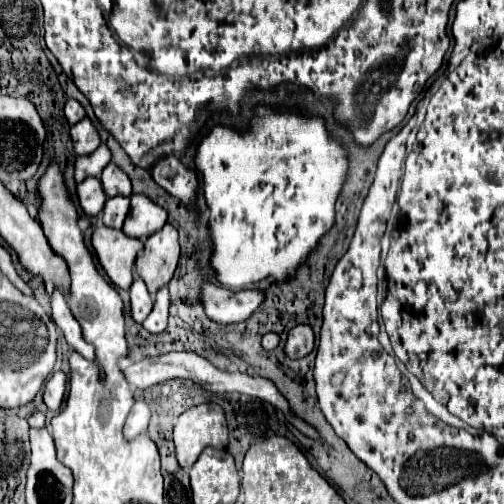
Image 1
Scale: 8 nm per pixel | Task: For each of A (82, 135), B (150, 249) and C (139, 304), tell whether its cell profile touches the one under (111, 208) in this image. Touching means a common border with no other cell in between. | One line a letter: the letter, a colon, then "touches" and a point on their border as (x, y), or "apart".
A: apart
B: apart
C: apart

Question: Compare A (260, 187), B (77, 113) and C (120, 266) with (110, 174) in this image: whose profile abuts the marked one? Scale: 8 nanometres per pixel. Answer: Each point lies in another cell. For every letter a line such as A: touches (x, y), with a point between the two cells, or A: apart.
A: apart
B: apart
C: apart

